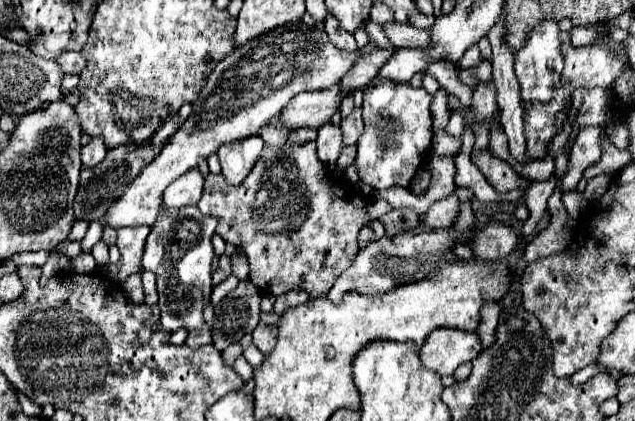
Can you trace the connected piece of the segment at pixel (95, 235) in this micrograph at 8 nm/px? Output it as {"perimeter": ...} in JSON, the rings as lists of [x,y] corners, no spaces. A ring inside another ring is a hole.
{"perimeter":[[[100,221],[90,223],[86,237],[80,241],[80,251],[82,251],[82,253],[90,253],[90,249],[102,239],[102,229],[104,229],[104,227],[102,227]]]}

